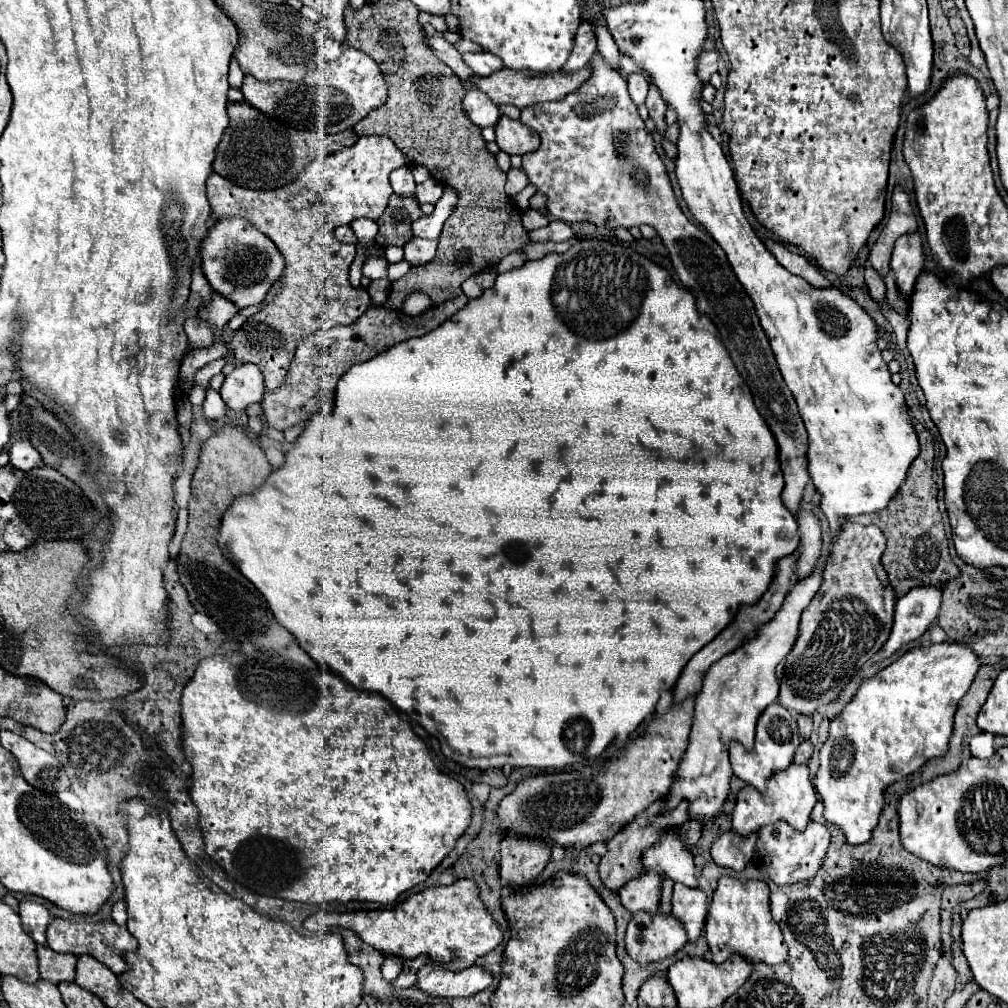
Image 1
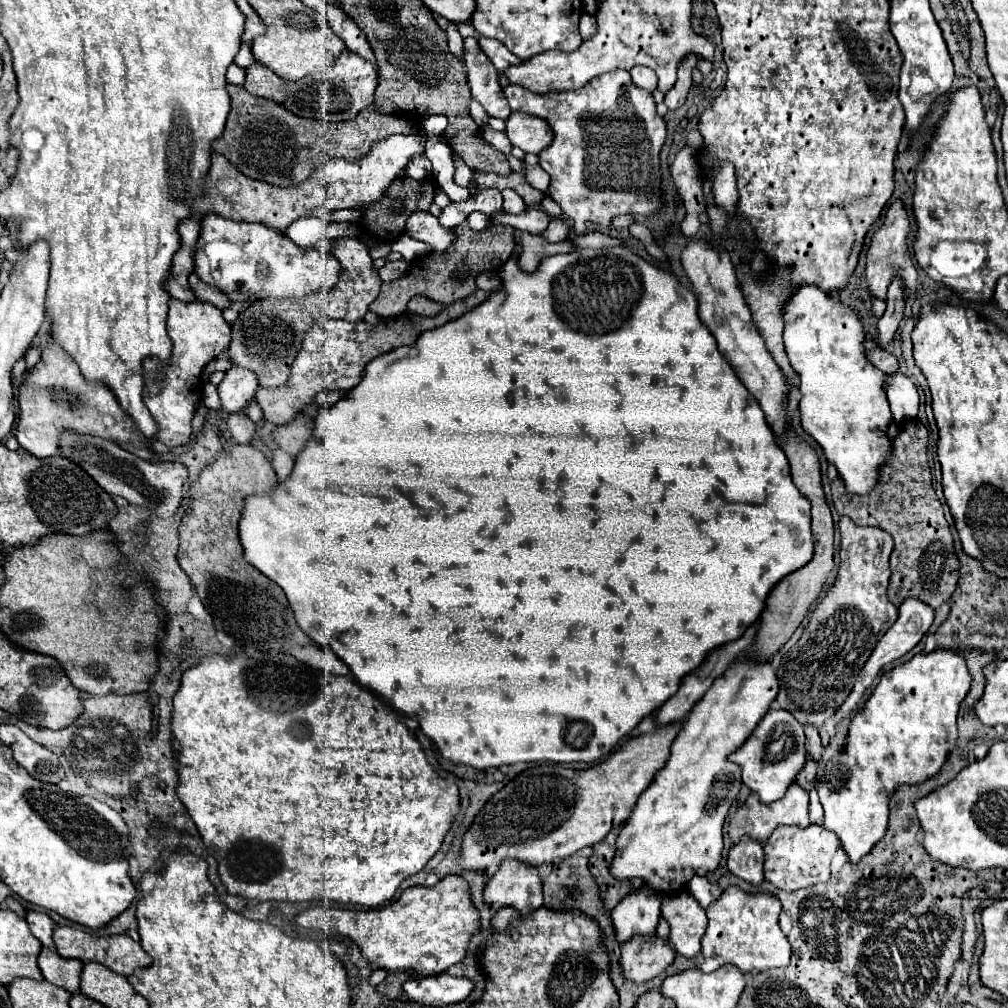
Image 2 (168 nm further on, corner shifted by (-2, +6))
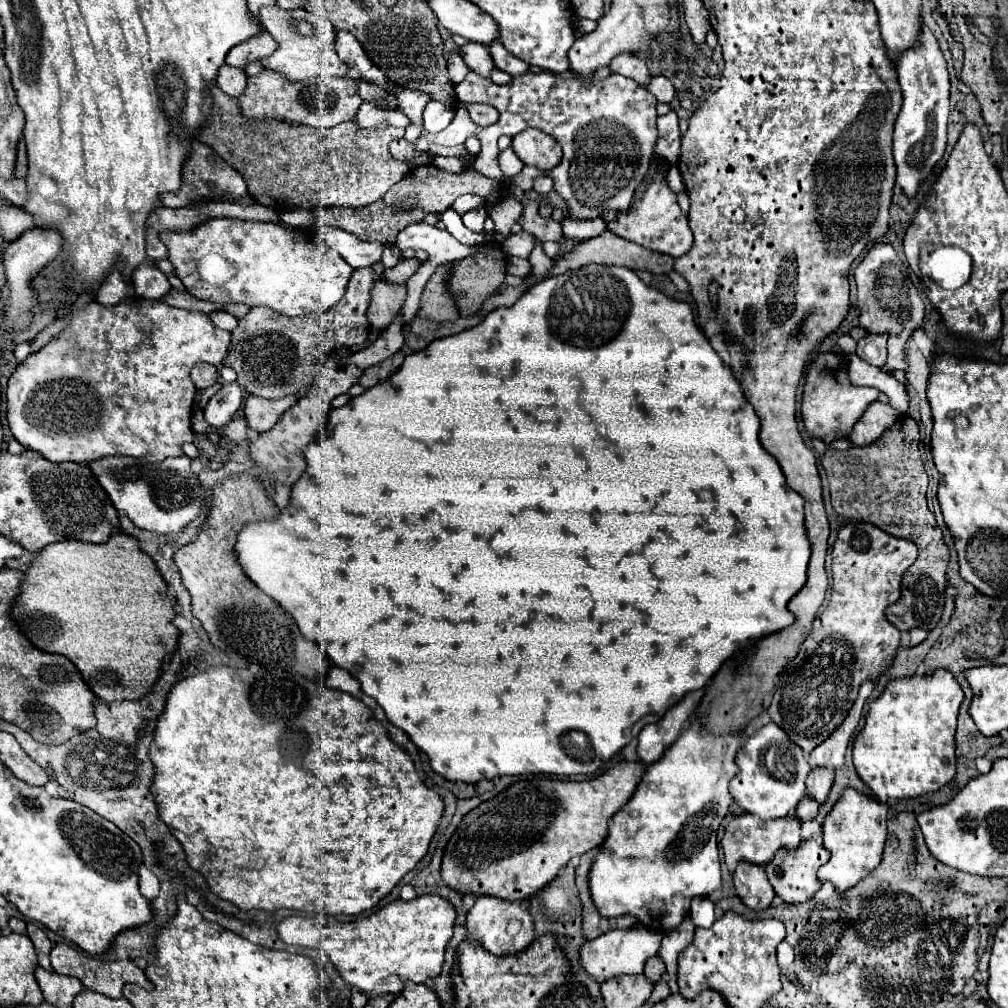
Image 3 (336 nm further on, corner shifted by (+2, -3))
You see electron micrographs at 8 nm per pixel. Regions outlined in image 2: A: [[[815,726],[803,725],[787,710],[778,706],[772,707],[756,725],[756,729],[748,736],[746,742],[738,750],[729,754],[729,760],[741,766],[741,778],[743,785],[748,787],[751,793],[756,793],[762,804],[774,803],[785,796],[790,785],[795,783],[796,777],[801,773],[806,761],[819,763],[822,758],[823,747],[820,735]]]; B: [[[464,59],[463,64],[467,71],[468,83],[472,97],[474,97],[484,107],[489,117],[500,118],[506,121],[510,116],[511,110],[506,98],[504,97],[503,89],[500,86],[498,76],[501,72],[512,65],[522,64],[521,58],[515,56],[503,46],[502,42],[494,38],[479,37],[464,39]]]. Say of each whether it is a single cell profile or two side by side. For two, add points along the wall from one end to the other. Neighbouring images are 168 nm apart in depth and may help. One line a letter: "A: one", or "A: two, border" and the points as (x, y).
A: two, border (803, 725), (804, 748), (807, 760)
B: two, border (477, 39), (478, 47), (499, 73)

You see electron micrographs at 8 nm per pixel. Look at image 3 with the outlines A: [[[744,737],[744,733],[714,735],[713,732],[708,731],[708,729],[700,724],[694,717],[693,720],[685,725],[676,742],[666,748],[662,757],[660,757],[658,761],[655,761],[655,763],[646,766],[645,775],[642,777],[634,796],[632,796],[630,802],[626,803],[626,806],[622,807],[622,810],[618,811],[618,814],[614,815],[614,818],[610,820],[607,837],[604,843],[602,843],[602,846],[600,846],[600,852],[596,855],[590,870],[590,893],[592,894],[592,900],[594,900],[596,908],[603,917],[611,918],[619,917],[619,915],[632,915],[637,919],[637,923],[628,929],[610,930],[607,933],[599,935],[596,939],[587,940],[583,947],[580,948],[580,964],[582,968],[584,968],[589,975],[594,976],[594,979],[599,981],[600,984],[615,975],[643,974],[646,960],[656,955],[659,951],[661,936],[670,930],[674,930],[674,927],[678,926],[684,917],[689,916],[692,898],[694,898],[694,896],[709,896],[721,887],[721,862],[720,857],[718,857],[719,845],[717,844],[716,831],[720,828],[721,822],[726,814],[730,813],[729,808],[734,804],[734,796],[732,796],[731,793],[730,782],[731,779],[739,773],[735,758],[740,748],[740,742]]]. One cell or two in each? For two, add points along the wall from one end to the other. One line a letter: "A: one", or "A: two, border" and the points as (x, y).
A: two, border (637, 922), (649, 928), (654, 928), (662, 934)

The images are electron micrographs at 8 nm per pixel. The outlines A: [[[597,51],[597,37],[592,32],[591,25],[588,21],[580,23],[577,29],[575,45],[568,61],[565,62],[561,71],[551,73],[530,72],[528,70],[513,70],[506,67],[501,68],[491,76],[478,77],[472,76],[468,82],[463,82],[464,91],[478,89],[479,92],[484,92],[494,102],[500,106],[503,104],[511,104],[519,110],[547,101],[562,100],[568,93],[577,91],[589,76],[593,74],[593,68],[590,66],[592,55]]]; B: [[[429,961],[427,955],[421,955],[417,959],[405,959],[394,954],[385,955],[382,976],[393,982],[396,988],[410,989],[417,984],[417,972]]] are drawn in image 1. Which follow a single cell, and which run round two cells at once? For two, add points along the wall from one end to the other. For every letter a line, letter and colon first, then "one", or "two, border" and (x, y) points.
A: two, border (589, 65), (587, 64), (570, 73), (563, 73), (561, 70)
B: two, border (405, 959), (399, 974), (393, 981)

